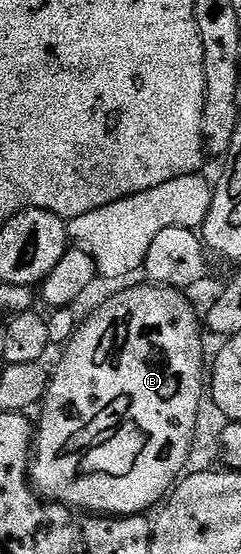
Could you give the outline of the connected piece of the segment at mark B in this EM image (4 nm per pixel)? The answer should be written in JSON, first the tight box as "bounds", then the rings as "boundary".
{"bounds":[30,282,206,516],"boundary":[[[151,282],[124,288],[104,300],[82,323],[68,343],[63,345],[64,357],[50,372],[48,389],[39,405],[40,421],[34,424],[34,447],[30,461],[30,483],[45,501],[66,504],[73,510],[83,510],[88,514],[109,516],[138,516],[147,513],[147,508],[155,509],[176,487],[185,475],[184,467],[192,456],[192,443],[196,440],[196,423],[200,420],[200,403],[206,400],[206,364],[204,368],[204,336],[200,333],[202,320],[196,317],[192,304],[183,291],[162,288]]]}

